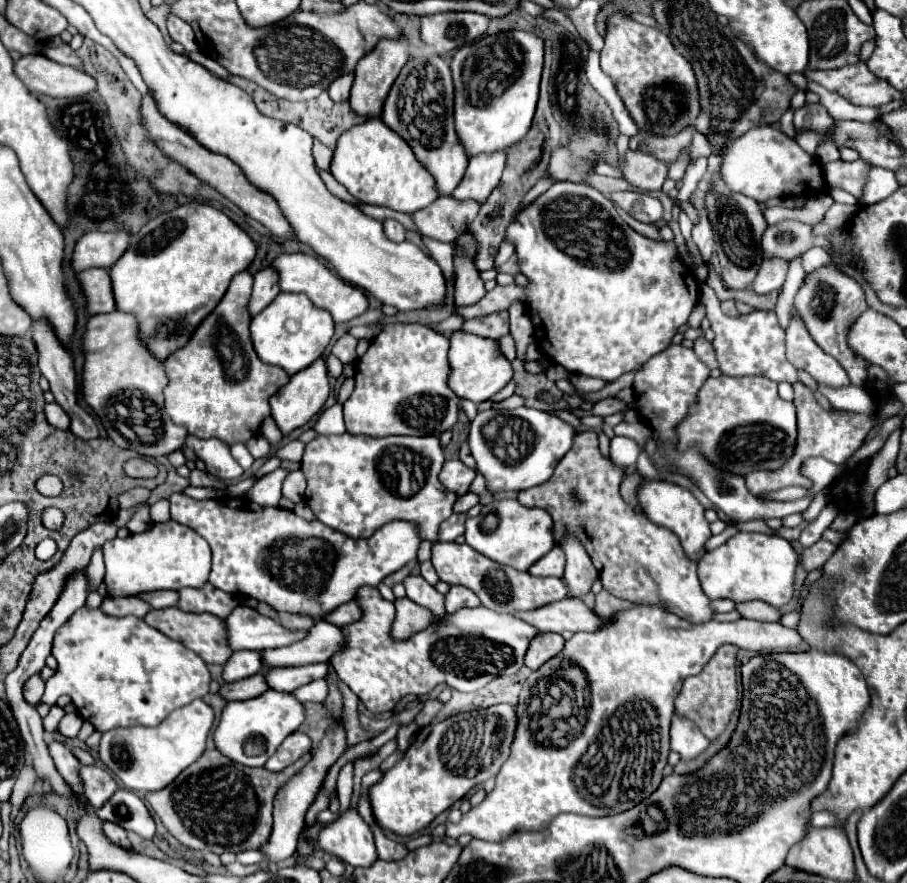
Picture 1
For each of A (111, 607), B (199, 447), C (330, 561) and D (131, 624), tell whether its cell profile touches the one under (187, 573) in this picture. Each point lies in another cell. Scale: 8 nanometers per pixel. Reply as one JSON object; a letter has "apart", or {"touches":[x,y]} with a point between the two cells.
{"A":{"touches":[120,596]},"B":"apart","C":{"touches":[203,538]},"D":"apart"}

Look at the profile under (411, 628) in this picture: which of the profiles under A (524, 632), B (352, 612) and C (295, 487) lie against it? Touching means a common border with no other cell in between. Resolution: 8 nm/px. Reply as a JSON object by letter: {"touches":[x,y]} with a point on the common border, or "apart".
{"A":{"touches":[406,638]},"B":"apart","C":"apart"}

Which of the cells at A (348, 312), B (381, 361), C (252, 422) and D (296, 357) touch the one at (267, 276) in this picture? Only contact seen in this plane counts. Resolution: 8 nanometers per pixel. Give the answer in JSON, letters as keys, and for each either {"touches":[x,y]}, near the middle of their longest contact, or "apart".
{"A":{"touches":[277,277]},"B":"apart","C":{"touches":[250,297]},"D":{"touches":[267,305]}}

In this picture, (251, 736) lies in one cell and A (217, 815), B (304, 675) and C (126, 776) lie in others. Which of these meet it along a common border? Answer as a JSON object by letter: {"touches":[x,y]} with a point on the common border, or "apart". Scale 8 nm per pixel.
{"A":{"touches":[237,761]},"B":{"touches":[281,690]},"C":{"touches":[214,725]}}

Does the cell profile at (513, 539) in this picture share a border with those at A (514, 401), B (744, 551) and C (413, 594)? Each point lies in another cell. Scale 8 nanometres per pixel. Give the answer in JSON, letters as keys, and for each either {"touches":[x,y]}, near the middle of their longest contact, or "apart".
{"A":"apart","B":"apart","C":"apart"}

